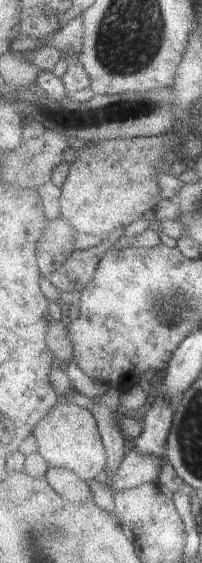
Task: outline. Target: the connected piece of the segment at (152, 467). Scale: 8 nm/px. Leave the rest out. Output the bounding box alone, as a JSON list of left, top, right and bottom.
[109,448,160,494]

